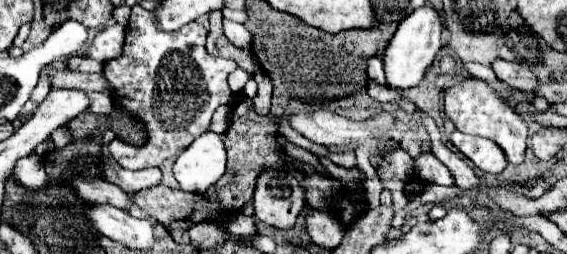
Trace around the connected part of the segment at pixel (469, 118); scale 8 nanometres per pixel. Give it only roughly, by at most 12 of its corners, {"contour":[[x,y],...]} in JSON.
{"contour":[[486,82],[444,92],[460,132],[490,138],[508,162],[528,148],[528,122]]}

